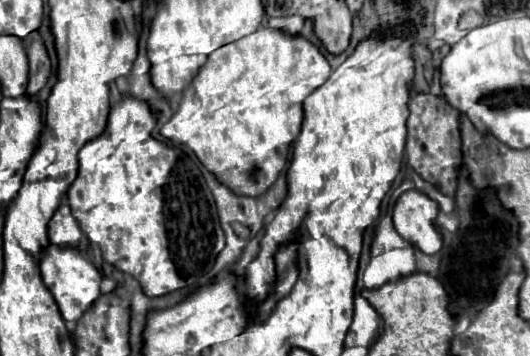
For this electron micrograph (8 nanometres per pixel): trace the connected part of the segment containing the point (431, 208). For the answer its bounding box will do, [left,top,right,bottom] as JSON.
[393,190,441,254]

